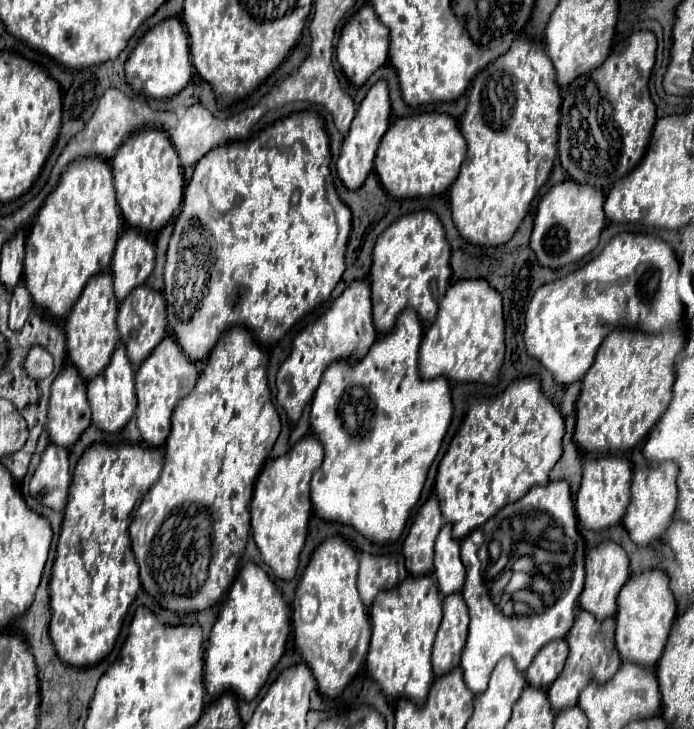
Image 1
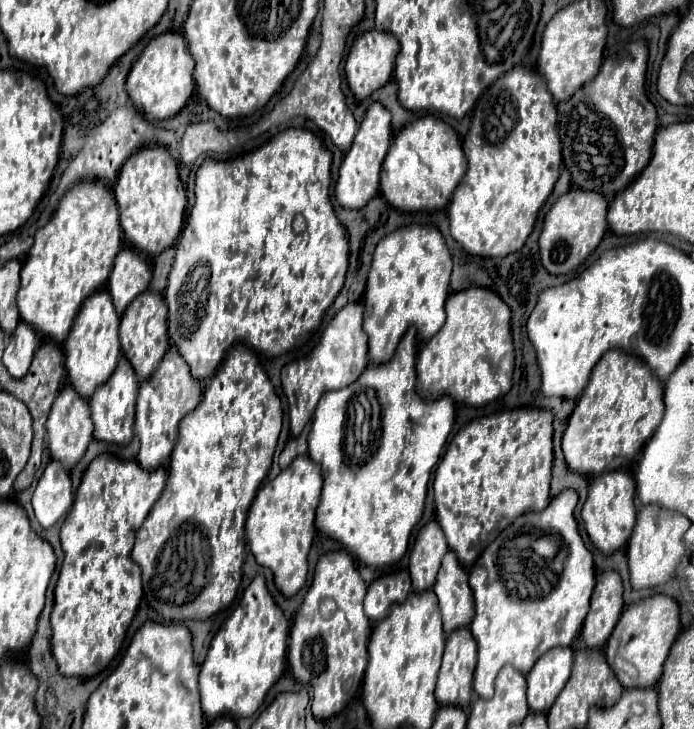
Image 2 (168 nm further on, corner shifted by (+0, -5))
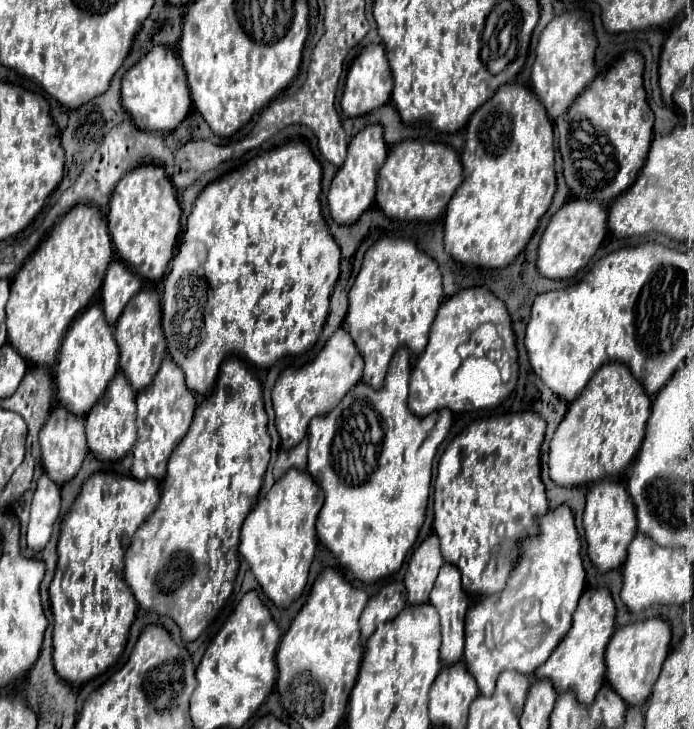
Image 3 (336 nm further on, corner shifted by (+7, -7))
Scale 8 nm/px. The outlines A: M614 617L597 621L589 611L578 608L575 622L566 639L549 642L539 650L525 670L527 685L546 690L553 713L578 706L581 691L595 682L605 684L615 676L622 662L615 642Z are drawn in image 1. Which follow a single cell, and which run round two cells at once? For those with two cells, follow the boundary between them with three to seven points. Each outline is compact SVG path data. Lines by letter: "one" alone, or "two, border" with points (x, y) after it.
A: two, border (566, 639), (566, 659), (560, 672), (546, 690)

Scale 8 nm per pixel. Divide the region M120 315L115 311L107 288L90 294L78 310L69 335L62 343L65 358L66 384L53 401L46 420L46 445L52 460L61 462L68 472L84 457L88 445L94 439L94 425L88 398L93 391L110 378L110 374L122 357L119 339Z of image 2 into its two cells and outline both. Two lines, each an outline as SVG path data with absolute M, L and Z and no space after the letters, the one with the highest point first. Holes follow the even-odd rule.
M107 288L99 289L82 302L69 335L61 344L65 358L66 384L71 385L82 398L90 398L93 391L110 378L122 357L119 339L120 317L115 311Z
M65 384L56 396L56 401L53 401L45 429L47 429L45 444L51 452L52 460L61 462L65 470L71 471L77 462L80 462L81 458L84 457L88 445L94 439L94 425L88 399L77 394L71 385Z

